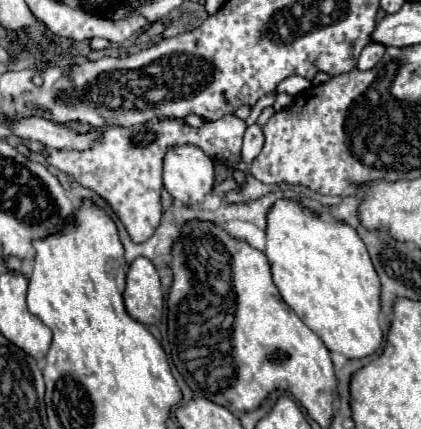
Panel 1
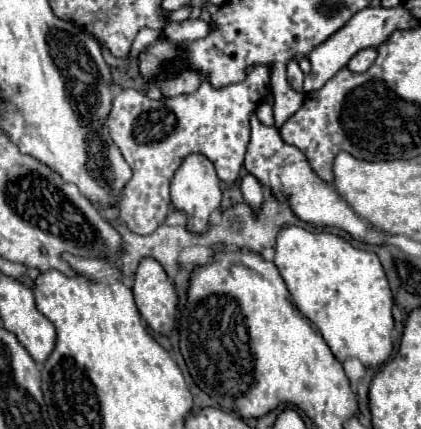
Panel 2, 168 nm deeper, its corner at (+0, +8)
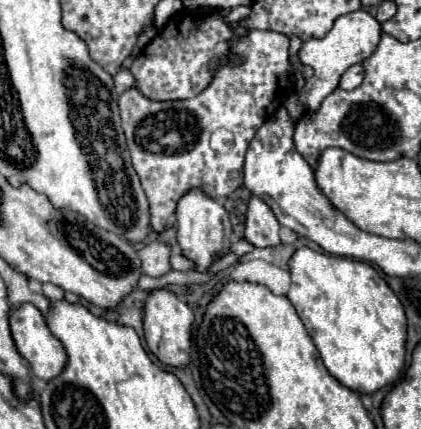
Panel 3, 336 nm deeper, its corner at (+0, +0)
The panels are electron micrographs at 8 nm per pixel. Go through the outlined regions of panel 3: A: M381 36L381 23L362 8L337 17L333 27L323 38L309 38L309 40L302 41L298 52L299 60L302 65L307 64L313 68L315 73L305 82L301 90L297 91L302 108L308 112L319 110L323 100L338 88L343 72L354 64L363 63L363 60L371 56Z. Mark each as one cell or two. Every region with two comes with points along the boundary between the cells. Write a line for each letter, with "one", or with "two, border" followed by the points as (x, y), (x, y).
A: one

